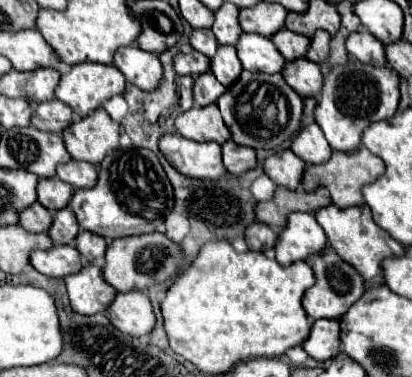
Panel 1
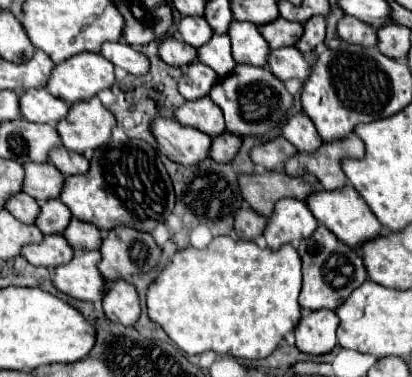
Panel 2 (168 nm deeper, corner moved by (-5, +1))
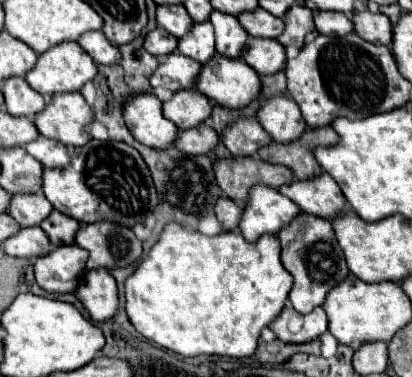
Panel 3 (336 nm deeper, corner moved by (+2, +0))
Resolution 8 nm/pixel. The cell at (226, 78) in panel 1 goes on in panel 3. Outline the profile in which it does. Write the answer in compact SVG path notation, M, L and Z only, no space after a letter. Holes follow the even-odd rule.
M196 23L192 27L192 31L186 37L178 39L178 51L190 59L200 61L202 65L208 63L214 53L216 53L216 45L214 45L214 33L212 33L212 23Z

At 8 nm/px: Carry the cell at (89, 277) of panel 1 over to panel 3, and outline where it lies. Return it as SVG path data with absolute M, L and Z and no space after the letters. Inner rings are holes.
M62 245L34 263L36 283L48 293L76 293L88 253L78 245Z

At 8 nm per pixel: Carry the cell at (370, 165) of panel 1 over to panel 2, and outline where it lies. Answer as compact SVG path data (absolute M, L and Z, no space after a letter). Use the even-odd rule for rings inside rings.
M353 132L341 140L321 144L315 152L297 152L291 156L285 164L285 172L291 176L311 172L325 190L339 190L345 186L345 176L341 170L341 160L351 156L351 158L361 158L365 154L363 140L355 136Z

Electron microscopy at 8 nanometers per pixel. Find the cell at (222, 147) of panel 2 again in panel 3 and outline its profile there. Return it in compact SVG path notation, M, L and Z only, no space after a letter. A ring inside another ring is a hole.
M194 127L186 131L178 131L176 147L188 155L208 155L216 143L220 141L220 135L212 127Z

